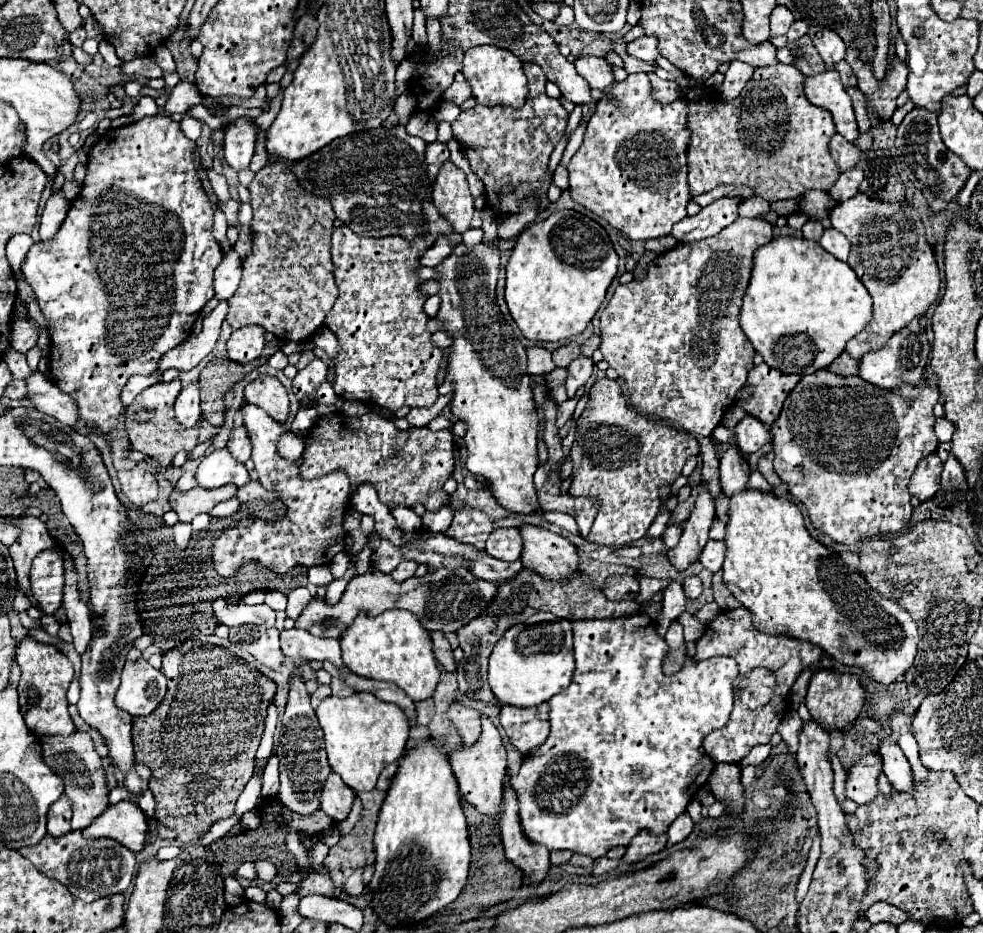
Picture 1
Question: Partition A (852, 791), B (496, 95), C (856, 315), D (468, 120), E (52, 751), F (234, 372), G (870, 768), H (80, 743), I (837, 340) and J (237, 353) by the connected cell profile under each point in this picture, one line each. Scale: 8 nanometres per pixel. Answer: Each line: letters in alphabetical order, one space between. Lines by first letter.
A G
B
C I
D
E H
F
J

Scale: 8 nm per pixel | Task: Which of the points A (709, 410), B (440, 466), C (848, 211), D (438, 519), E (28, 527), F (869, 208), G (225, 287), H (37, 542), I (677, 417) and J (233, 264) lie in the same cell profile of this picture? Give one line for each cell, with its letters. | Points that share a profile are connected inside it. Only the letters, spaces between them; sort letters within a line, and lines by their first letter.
A I
B
C F
D
E H
G J

